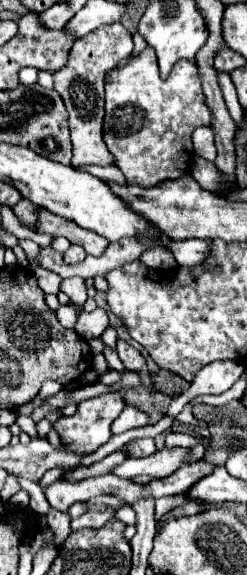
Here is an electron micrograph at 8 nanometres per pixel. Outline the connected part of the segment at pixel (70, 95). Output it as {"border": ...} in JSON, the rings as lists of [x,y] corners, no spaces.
{"border":[[[114,23],[114,25],[104,25],[98,27],[96,31],[92,31],[90,35],[84,35],[82,39],[78,39],[68,55],[68,67],[64,67],[64,71],[58,71],[54,75],[54,89],[58,91],[58,95],[62,95],[68,115],[70,115],[70,139],[72,139],[72,165],[112,165],[112,155],[108,155],[108,149],[104,147],[102,141],[102,119],[104,119],[104,75],[106,71],[112,71],[120,59],[126,59],[132,51],[132,35],[128,33],[128,29],[122,23]]]}

